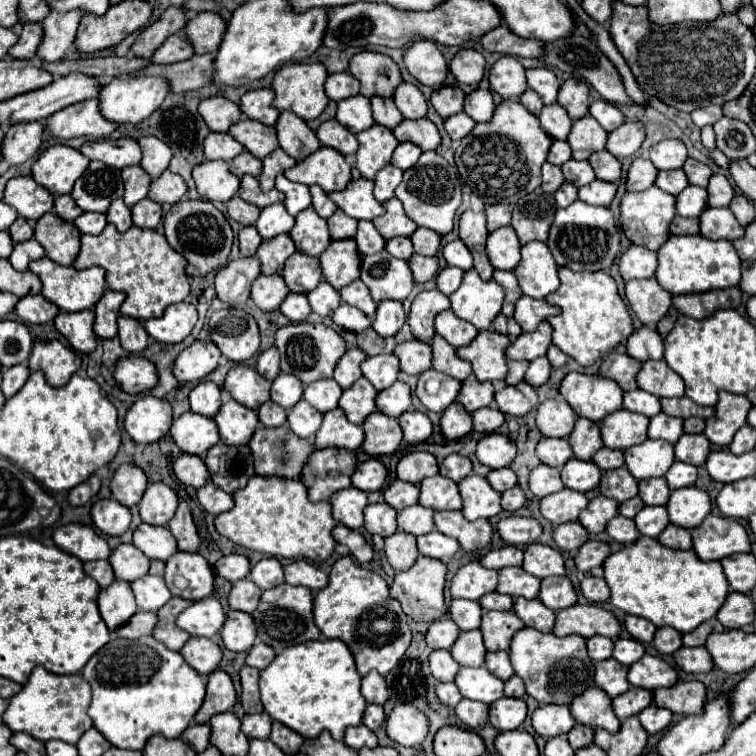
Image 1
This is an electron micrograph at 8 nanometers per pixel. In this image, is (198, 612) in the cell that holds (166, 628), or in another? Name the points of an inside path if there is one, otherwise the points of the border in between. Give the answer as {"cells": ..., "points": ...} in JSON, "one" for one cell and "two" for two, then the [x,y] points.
{"cells":"two","points":[[189,637],[189,634],[176,624],[176,620],[188,606],[193,604],[193,601]]}

